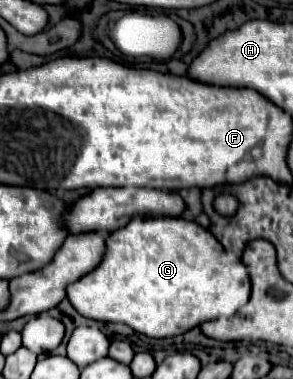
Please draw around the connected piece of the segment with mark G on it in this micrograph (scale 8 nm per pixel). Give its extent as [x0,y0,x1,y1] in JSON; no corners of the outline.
[66,218,250,338]

